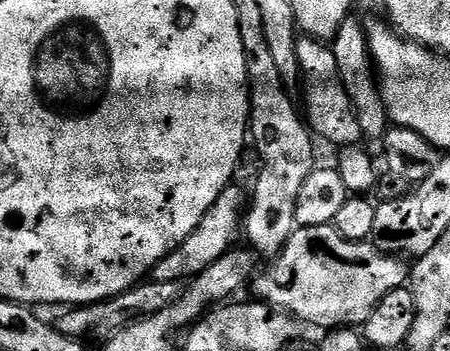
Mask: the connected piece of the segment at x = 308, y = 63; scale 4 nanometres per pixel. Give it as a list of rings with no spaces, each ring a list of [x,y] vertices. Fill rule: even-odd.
[[[303,36],[298,42],[298,62],[302,68],[304,81],[310,84],[306,86],[303,84],[301,89],[303,88],[302,93],[306,96],[304,117],[311,130],[326,141],[361,142],[363,135],[360,119],[356,119],[356,111],[352,107],[348,91],[344,91],[344,83],[340,83],[340,71],[336,67],[333,48],[325,41],[316,41],[312,37]]]

